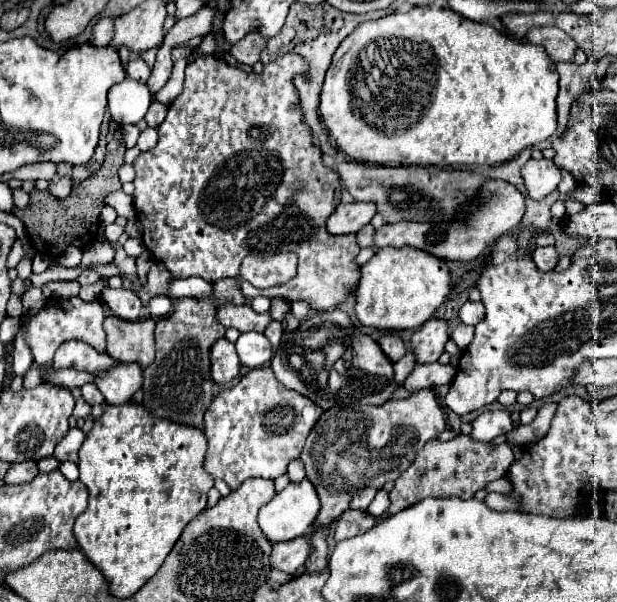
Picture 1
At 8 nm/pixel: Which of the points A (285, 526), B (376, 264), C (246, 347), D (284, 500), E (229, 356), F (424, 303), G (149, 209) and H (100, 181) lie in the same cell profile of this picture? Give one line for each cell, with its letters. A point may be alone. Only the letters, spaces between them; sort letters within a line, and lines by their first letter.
A D
B F
C
E
G
H

